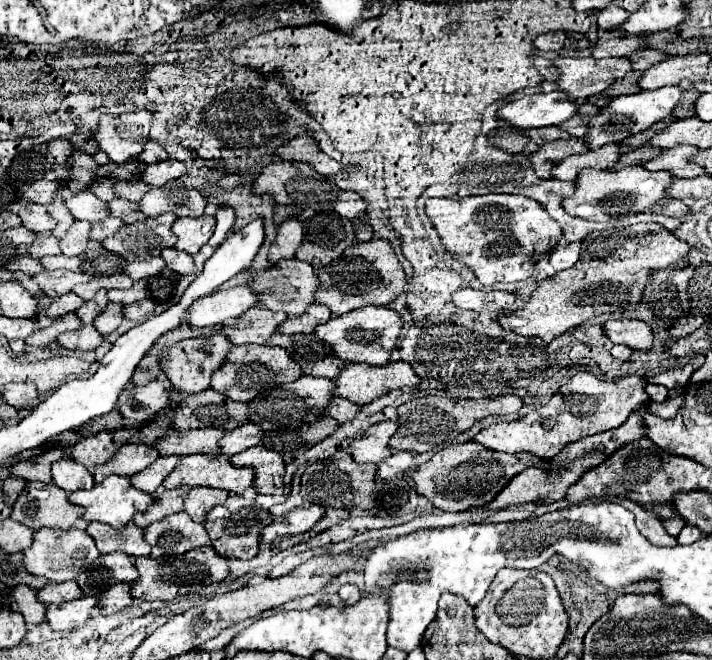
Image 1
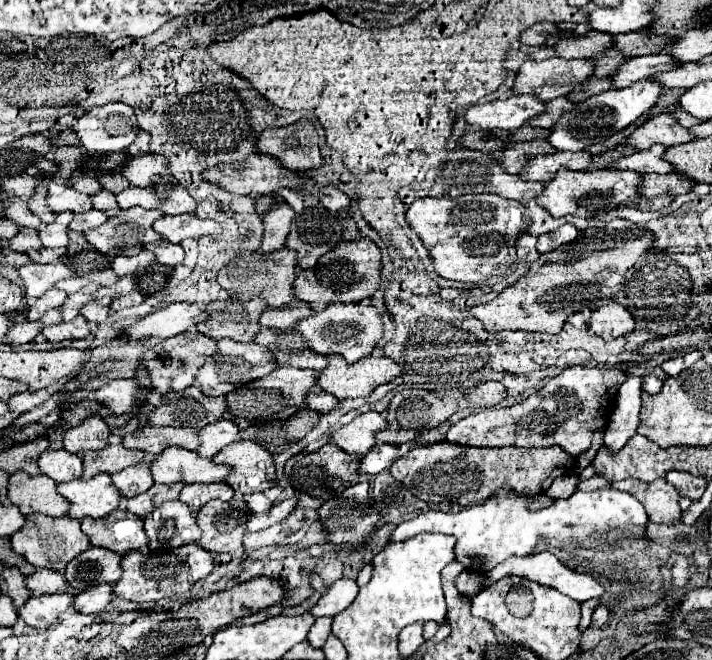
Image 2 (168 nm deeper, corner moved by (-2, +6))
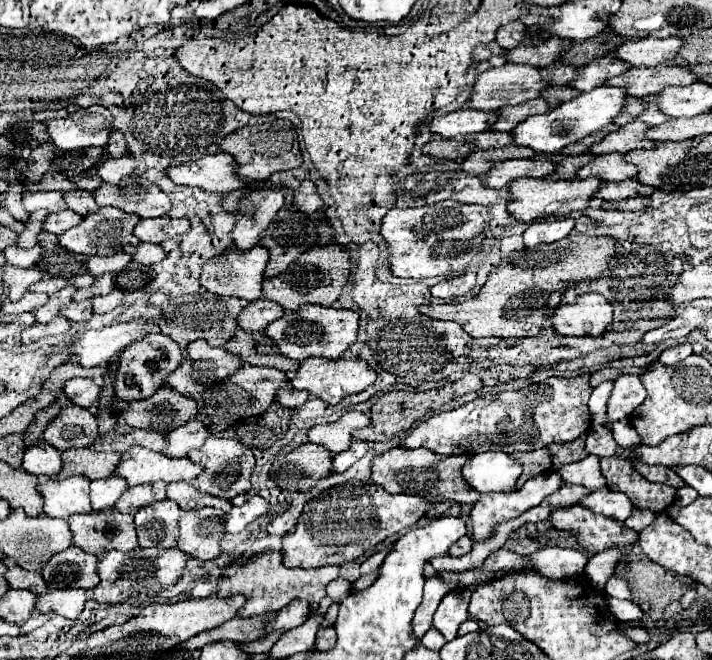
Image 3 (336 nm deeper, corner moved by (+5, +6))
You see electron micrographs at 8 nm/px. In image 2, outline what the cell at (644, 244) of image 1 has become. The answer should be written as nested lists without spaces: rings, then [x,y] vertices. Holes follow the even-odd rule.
[[[613,220],[609,224],[605,224],[605,228],[587,228],[585,232],[581,232],[577,236],[577,240],[573,240],[573,244],[565,244],[549,254],[541,254],[539,260],[533,262],[531,270],[527,272],[527,276],[523,276],[519,282],[515,282],[513,286],[509,286],[499,298],[487,302],[487,304],[479,304],[471,308],[471,314],[475,318],[479,318],[485,326],[485,330],[495,332],[495,330],[529,330],[529,332],[547,332],[547,334],[559,334],[565,320],[575,314],[581,312],[585,308],[595,310],[611,300],[619,302],[619,292],[621,292],[621,302],[627,300],[627,296],[623,294],[623,288],[627,284],[627,272],[635,266],[635,262],[649,252],[655,246],[655,234],[651,234],[649,230],[637,228],[637,224],[633,224],[631,220]]]

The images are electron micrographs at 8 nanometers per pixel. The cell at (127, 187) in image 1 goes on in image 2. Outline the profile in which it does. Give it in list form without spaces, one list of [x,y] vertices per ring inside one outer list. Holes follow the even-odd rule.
[[[103,174],[103,176],[99,178],[99,182],[101,182],[101,186],[103,186],[105,190],[111,190],[113,194],[119,194],[119,192],[123,192],[125,188],[129,188],[129,182],[127,182],[127,178],[125,178],[123,174]]]

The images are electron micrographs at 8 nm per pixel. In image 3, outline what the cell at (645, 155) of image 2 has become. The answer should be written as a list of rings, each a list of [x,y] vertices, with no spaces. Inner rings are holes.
[[[600,154],[576,174],[576,178],[588,178],[588,176],[596,176],[604,182],[620,182],[634,178],[636,166],[624,162],[622,154]]]

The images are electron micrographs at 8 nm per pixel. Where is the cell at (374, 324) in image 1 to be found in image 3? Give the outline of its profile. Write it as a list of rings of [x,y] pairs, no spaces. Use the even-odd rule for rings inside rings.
[[[304,304],[296,312],[286,312],[280,320],[270,322],[264,328],[264,334],[276,342],[278,352],[282,356],[292,360],[304,360],[312,356],[340,358],[342,352],[346,352],[348,346],[356,340],[358,320],[360,320],[360,314],[354,310]]]

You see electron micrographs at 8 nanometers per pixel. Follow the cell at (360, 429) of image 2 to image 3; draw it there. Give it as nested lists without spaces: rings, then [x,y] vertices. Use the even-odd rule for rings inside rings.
[[[352,410],[352,412],[342,414],[332,424],[320,424],[320,426],[310,428],[308,440],[312,444],[324,446],[332,454],[340,452],[340,450],[348,450],[348,446],[352,442],[352,430],[364,428],[364,426],[368,426],[368,422],[370,422],[370,418],[366,414]]]

